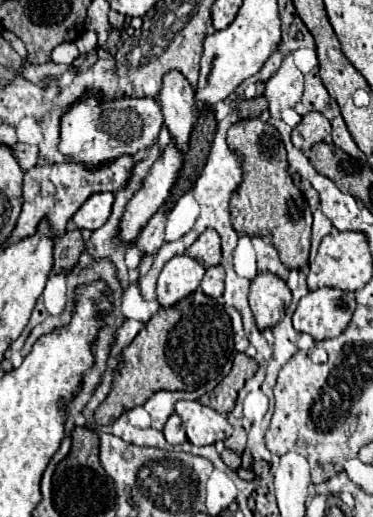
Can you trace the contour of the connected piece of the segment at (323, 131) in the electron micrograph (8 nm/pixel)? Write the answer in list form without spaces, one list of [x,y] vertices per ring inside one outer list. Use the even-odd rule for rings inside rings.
[[[309,112],[307,116],[303,116],[301,124],[297,124],[293,128],[293,146],[299,150],[309,150],[313,144],[323,142],[327,136],[331,134],[331,124],[329,120],[319,114],[319,112]]]

